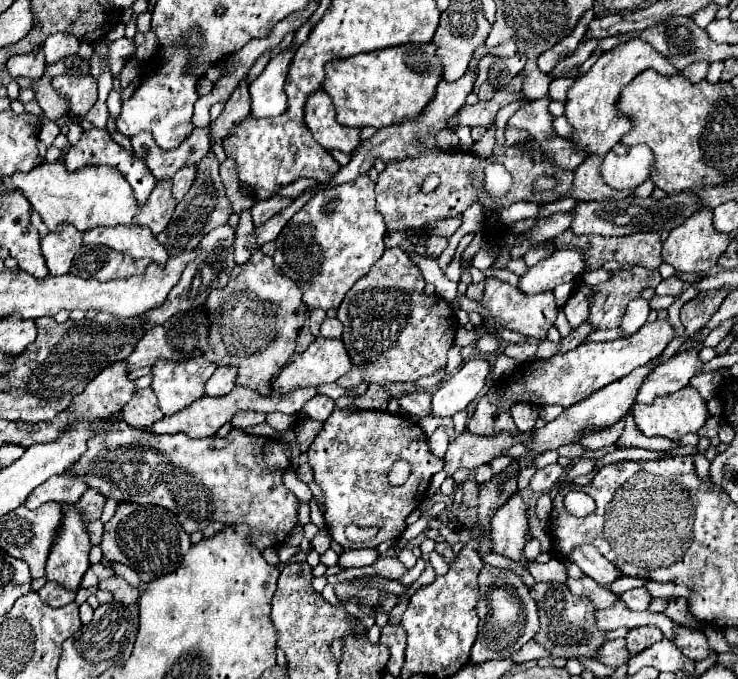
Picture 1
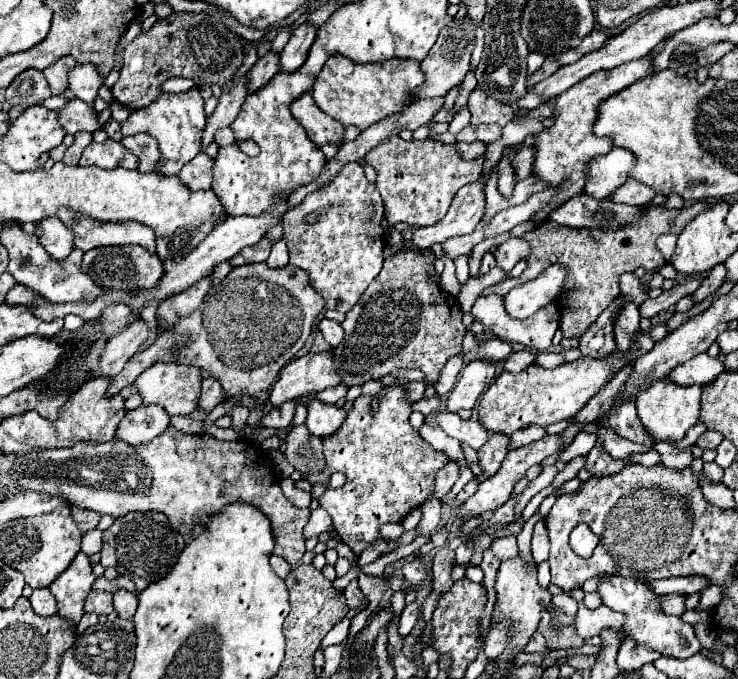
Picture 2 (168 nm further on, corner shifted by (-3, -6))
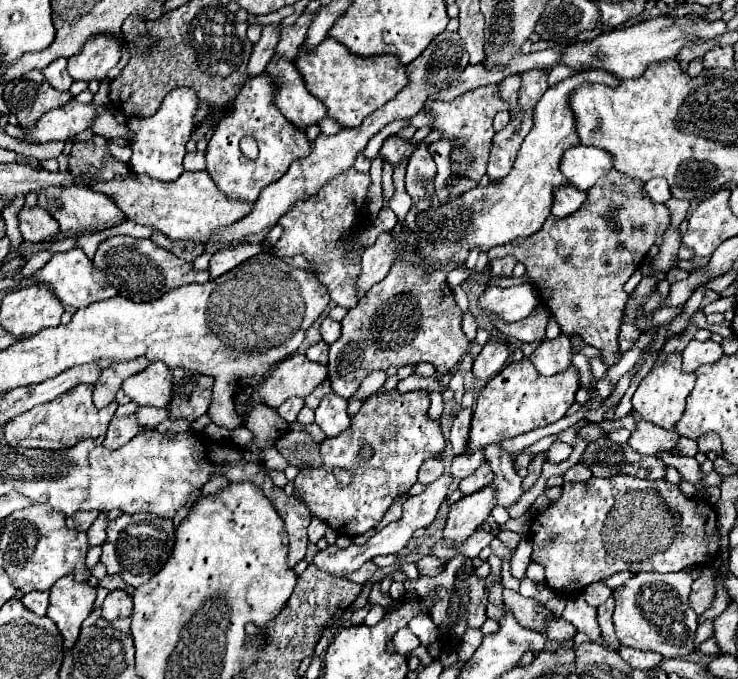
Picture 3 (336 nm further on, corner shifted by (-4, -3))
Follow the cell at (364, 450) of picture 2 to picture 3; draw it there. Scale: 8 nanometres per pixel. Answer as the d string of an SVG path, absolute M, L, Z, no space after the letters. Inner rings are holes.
M380 390L366 398L360 412L352 416L352 424L338 436L326 438L320 444L322 466L300 470L294 480L296 498L306 504L310 514L324 520L330 528L344 536L358 536L374 528L392 506L392 502L406 494L416 484L418 468L424 460L434 458L444 450L444 434L440 422L428 416L430 398L426 390L398 394L396 390ZM362 446L372 446L374 456L370 460L360 458ZM332 468L346 468L354 474L350 486L340 488L332 474Z

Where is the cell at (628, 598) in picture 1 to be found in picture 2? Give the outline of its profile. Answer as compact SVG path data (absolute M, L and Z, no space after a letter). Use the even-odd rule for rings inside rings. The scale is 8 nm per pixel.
M663 595L659 599L659 609L665 615L681 615L685 611L685 595Z

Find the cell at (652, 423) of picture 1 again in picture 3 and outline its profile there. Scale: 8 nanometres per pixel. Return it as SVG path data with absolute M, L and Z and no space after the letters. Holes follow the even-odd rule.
M674 352L662 364L652 368L648 372L648 376L638 384L638 390L632 396L634 410L642 418L646 418L648 422L652 422L652 424L656 424L660 428L672 430L676 420L680 420L680 416L682 416L684 408L686 408L686 398L692 392L694 384L696 384L696 376L692 372L682 370L682 354Z

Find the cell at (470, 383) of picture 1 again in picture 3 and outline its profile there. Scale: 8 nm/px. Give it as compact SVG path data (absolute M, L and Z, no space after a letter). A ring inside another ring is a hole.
M490 340L484 348L482 348L482 352L476 356L476 360L474 360L474 366L472 366L472 372L474 372L474 376L476 378L480 378L480 380L490 380L490 378L494 378L504 366L506 366L506 362L510 360L510 350L508 350L508 346L504 344L504 342L494 342L494 340Z

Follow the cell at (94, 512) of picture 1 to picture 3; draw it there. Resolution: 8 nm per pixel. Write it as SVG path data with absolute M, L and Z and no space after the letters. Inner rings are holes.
M92 510L90 512L76 512L66 518L66 526L80 530L80 532L86 532L92 526L92 522L96 520L96 516L98 516L98 512L92 512Z

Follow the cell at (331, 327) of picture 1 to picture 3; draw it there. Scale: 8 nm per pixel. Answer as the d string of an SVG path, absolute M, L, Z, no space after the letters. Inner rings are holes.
M324 318L322 324L320 324L320 334L322 334L322 340L326 344L332 344L340 336L340 324L334 322L332 318Z

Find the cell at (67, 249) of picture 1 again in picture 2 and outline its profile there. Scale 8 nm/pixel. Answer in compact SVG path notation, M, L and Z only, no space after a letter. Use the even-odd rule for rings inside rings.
M57 217L43 219L43 223L37 225L35 235L39 237L39 243L45 247L45 251L57 261L63 261L73 251L75 233L65 227Z

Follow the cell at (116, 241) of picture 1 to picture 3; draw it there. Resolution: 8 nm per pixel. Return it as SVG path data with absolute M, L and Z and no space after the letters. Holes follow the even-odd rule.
M70 184L70 186L56 186L56 188L46 188L40 190L38 194L38 206L46 208L58 222L60 222L60 230L84 230L84 228L112 228L116 226L116 220L120 220L120 216L124 216L120 212L120 208L104 194L98 194L94 190L90 190L84 184Z

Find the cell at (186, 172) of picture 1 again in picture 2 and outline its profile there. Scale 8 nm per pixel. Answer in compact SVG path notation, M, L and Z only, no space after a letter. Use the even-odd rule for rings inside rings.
M201 151L195 159L183 165L177 177L189 191L207 191L213 183L213 159Z

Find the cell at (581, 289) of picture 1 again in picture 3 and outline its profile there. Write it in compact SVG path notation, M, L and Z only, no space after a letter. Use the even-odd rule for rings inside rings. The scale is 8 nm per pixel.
M610 170L588 190L588 198L584 200L578 212L566 218L548 216L544 226L534 236L518 240L516 244L492 248L488 252L488 260L504 258L508 254L522 262L526 266L526 276L538 290L542 304L558 320L562 332L570 336L580 336L586 344L596 346L604 354L604 364L614 366L620 360L618 330L622 326L624 306L628 300L628 294L622 286L632 276L632 272L636 272L638 266L644 262L646 252L650 250L654 240L666 232L668 224L668 208L650 200L650 196L644 192L644 182L630 178L618 170Z

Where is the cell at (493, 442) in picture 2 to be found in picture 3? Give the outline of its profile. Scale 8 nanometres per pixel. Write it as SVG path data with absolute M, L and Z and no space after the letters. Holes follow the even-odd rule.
M482 464L472 476L464 478L458 488L464 496L468 496L468 494L474 494L474 492L486 488L490 482L492 482L492 470L488 468L488 464Z

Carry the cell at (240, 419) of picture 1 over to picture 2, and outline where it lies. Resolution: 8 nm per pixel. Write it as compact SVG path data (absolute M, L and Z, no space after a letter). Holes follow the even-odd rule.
M287 401L281 407L273 407L265 417L261 417L261 427L275 427L275 429L287 427L293 419L293 409L295 409L293 401Z

